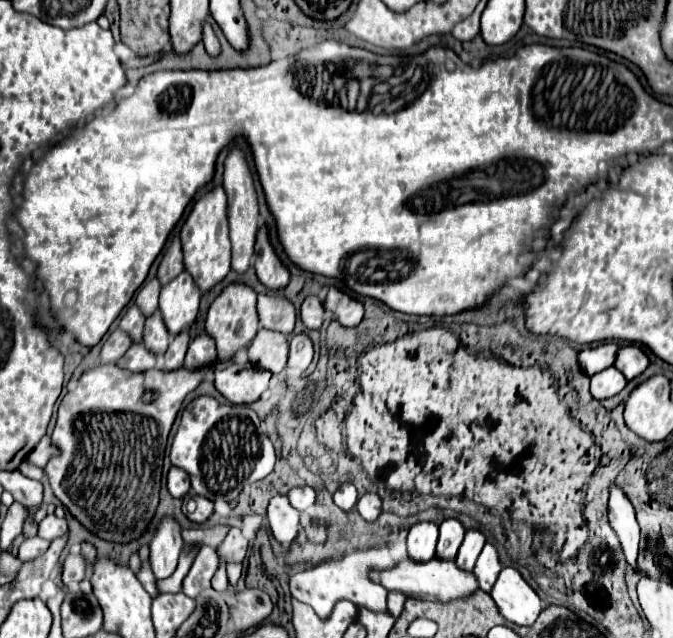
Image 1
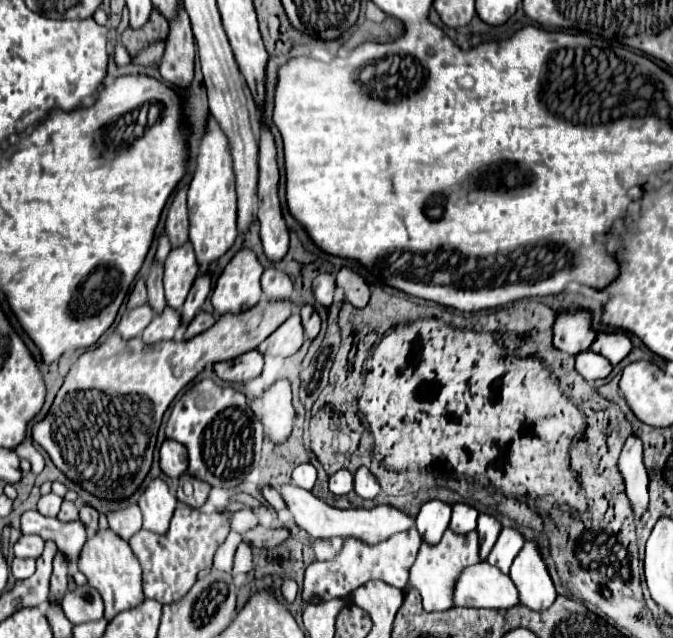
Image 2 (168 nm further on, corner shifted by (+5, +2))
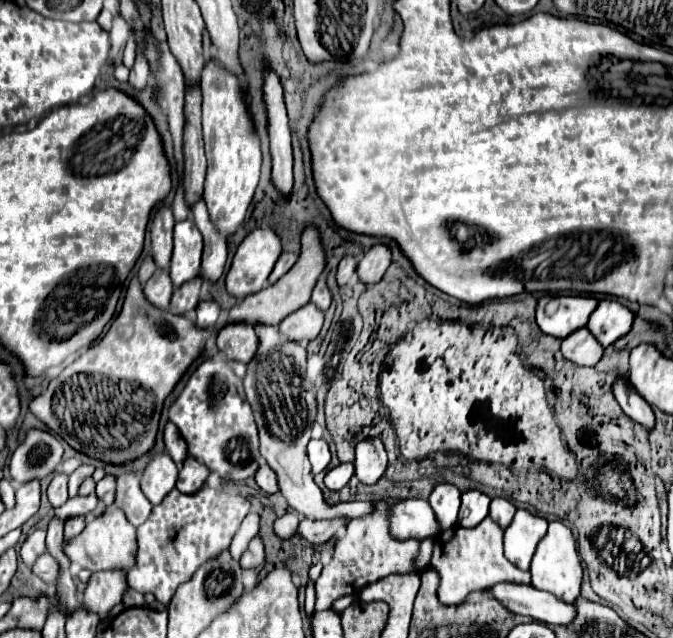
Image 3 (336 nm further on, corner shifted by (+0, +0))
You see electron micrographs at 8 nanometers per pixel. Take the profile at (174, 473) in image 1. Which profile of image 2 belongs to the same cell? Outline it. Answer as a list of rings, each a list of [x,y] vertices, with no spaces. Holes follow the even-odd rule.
[[[164,441],[160,449],[160,467],[166,477],[178,479],[186,473],[188,461],[186,461],[186,449],[176,441]]]

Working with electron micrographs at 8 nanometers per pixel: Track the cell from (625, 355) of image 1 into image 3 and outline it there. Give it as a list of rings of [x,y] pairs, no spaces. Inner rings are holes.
[[[601,299],[595,311],[591,313],[591,319],[587,321],[587,329],[595,335],[595,339],[603,347],[609,347],[619,337],[629,333],[631,325],[633,325],[633,313],[617,299]],[[593,321],[603,321],[603,323],[599,323],[593,329]]]

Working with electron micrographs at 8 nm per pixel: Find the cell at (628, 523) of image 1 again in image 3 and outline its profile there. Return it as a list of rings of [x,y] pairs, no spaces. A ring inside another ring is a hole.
[[[619,375],[613,381],[613,393],[619,401],[619,405],[623,407],[623,411],[635,419],[637,423],[641,423],[643,427],[647,427],[649,431],[653,429],[655,417],[653,417],[653,409],[651,405],[629,385],[629,375]]]

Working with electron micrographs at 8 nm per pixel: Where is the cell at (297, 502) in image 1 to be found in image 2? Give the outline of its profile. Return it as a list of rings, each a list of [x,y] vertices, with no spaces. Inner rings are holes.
[[[310,463],[298,465],[292,473],[292,481],[294,481],[294,485],[298,485],[302,489],[312,489],[314,481],[316,481],[316,469]]]

